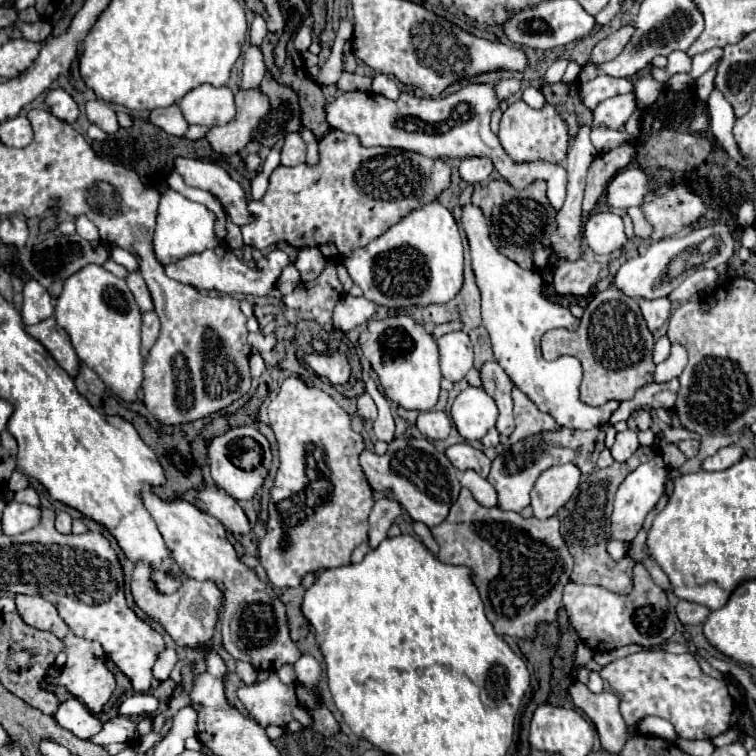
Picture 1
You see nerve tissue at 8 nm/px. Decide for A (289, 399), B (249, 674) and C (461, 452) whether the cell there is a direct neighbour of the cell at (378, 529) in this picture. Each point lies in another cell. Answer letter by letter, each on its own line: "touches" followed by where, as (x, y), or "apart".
A: touches (368, 520)
B: apart
C: apart

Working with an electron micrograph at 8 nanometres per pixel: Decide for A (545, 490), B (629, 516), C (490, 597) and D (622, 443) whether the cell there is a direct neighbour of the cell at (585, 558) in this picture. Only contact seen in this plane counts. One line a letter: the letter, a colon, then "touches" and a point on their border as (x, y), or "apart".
A: touches (571, 497)
B: touches (612, 510)
C: touches (566, 545)
D: touches (629, 457)

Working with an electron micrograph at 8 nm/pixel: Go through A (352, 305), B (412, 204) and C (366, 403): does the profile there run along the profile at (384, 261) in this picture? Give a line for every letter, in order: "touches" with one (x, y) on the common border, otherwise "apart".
A: touches (370, 300)
B: touches (379, 236)
C: apart

